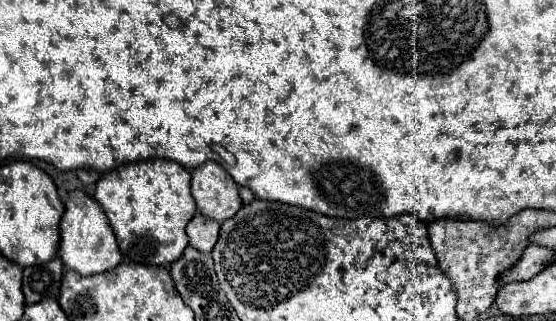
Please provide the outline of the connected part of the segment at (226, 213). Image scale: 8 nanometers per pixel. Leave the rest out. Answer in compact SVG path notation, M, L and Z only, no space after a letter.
M206 161L192 171L192 197L198 211L218 223L234 217L242 207L238 185L216 161Z

